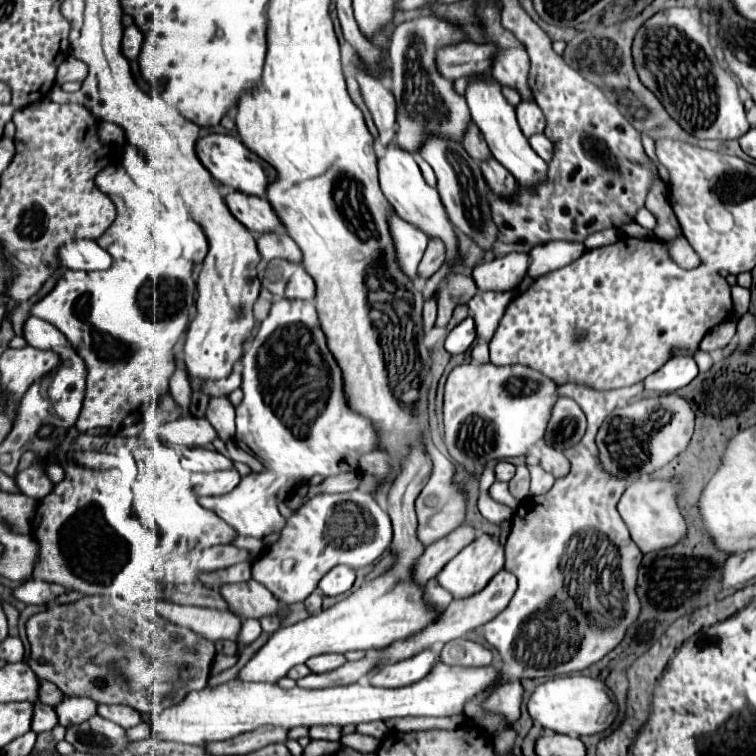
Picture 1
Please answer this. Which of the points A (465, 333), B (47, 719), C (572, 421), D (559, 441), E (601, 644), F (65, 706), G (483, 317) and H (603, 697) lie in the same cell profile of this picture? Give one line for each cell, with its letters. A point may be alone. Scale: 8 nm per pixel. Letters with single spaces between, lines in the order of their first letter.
A
B
C D
E
F
G
H

